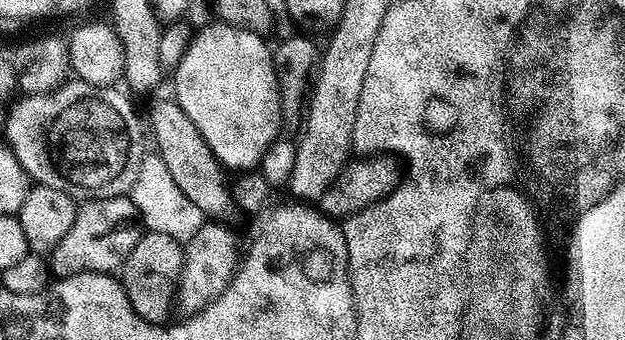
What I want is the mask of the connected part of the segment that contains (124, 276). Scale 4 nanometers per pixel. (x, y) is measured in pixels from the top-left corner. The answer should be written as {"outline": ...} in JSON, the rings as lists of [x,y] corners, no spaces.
{"outline":[[[149,229],[141,233],[138,244],[130,248],[130,256],[126,256],[118,278],[134,312],[138,312],[142,320],[157,324],[169,321],[168,312],[176,294],[176,287],[180,283],[183,263],[184,248],[181,239],[177,236],[166,236],[162,232]]]}

